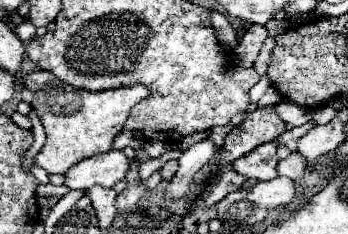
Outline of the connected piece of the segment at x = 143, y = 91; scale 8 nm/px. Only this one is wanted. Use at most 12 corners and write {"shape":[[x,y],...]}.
{"shape":[[25,75],[47,143],[35,165],[67,173],[111,151],[145,85],[85,91]]}

